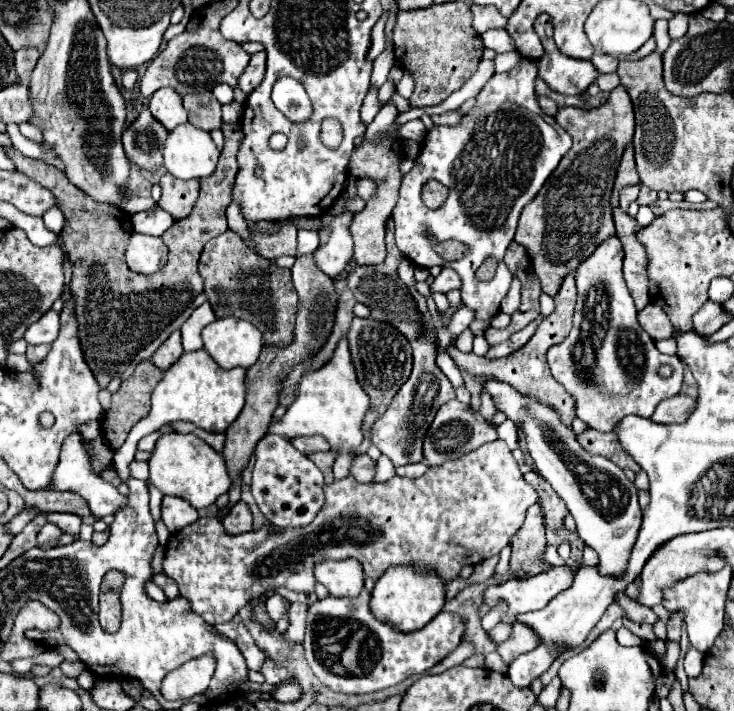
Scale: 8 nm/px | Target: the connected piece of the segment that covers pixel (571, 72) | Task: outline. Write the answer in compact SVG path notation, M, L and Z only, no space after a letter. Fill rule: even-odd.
M540 14L534 22L534 30L544 44L544 56L538 60L540 78L554 90L566 96L580 96L586 88L596 82L598 70L588 60L568 58L558 52L552 38L552 18L548 14Z

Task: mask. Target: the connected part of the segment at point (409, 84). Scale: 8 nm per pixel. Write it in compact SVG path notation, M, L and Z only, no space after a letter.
M404 74L404 78L400 80L400 84L398 84L396 92L398 92L400 96L404 96L406 100L412 96L412 92L414 92L414 80L410 78L410 74Z

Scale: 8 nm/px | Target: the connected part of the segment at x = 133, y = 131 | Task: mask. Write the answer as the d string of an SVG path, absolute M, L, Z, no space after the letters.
M142 110L122 136L126 158L138 168L156 172L162 166L162 148L166 136L168 132L154 120L150 110Z

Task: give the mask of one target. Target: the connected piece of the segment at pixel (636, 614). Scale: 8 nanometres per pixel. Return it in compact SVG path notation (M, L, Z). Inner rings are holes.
M620 592L620 596L616 596L614 602L620 604L620 608L626 612L626 618L632 620L632 622L648 622L648 624L654 624L658 620L658 616L650 608L644 608L642 604L630 600L624 592Z

